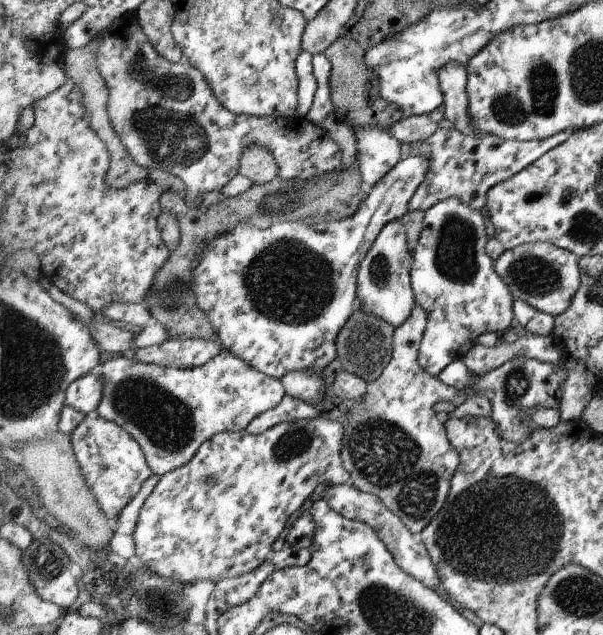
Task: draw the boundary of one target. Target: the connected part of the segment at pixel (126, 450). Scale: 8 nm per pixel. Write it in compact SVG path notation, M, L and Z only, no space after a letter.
M99 414L88 415L76 428L73 443L83 473L101 508L109 518L118 518L155 473L141 443L118 422Z

